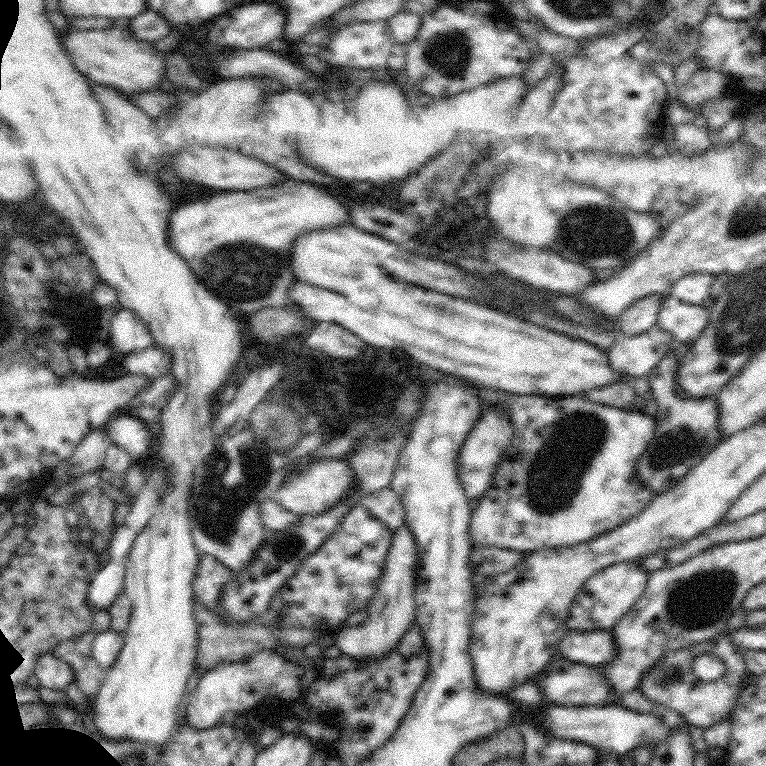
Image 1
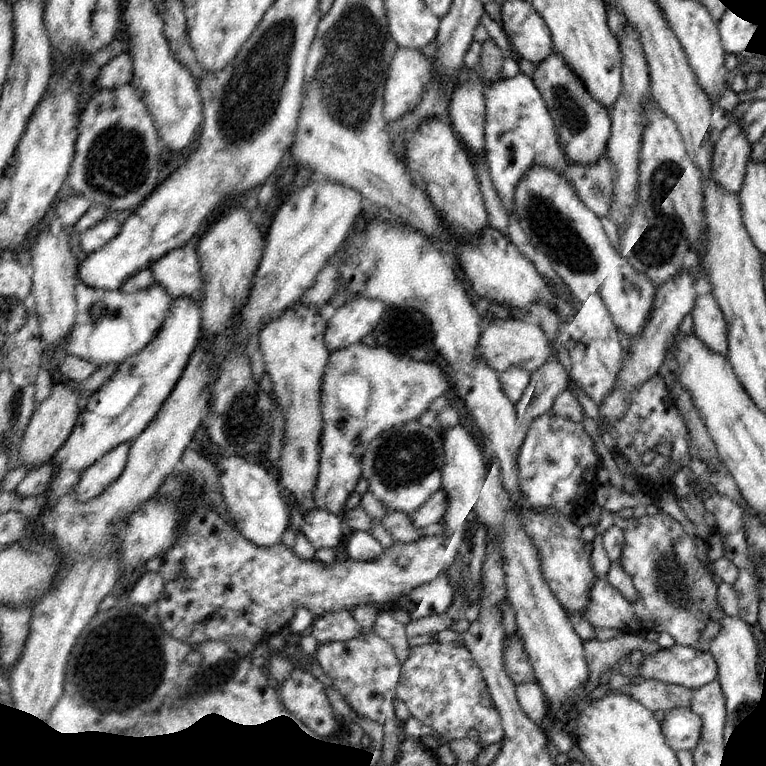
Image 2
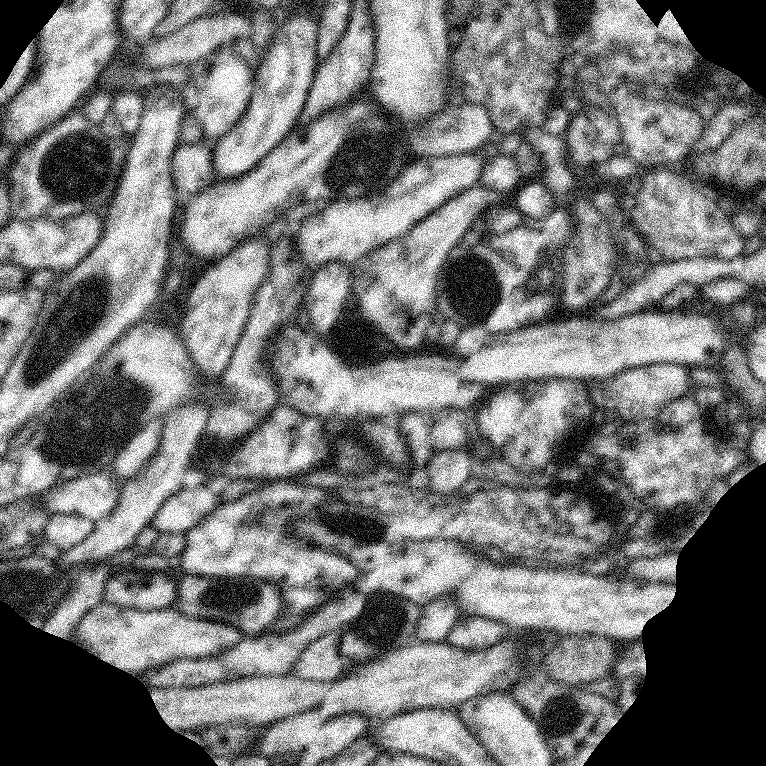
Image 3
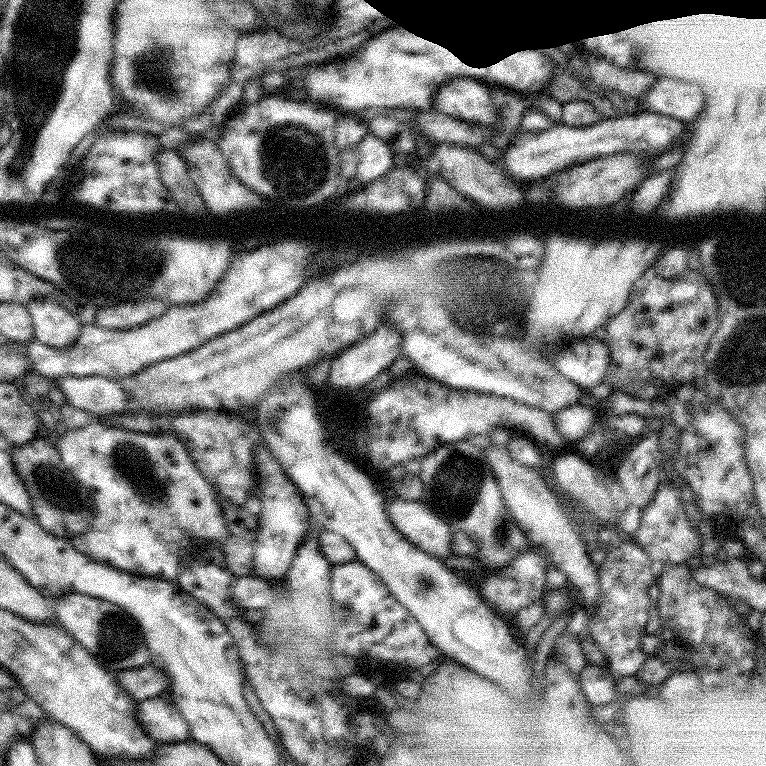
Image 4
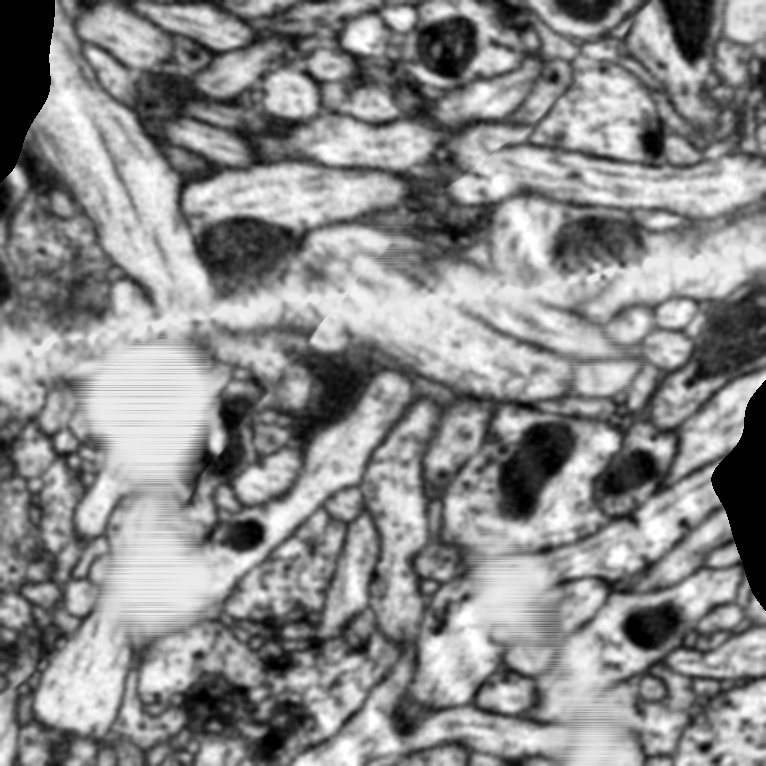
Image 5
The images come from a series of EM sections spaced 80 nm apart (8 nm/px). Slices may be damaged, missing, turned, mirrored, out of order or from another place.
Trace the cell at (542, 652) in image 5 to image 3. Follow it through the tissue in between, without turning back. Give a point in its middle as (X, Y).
(438, 617)

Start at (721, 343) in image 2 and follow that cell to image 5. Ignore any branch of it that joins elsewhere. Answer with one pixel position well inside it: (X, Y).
(507, 693)

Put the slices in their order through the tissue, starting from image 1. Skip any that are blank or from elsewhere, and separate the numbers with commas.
1, 5, 4, 3, 2

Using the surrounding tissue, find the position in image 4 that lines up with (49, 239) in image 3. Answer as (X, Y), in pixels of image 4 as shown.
(219, 181)

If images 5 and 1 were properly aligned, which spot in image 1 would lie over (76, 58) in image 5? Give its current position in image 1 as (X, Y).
(82, 95)

